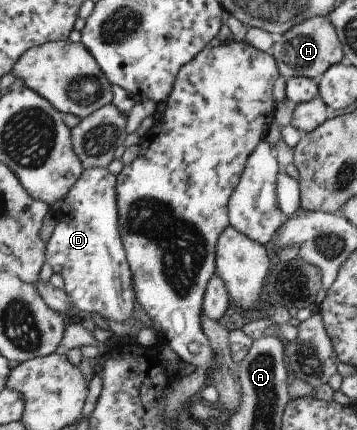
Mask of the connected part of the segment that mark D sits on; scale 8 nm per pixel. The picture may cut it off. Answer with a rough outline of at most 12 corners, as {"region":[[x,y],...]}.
{"region":[[83,169],[44,262],[77,312],[129,320],[116,176]]}

